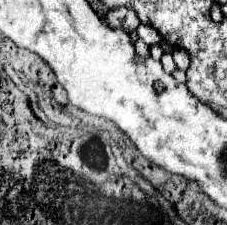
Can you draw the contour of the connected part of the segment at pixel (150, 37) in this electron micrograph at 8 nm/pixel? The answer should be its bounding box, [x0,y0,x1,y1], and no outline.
[137,24,161,46]

